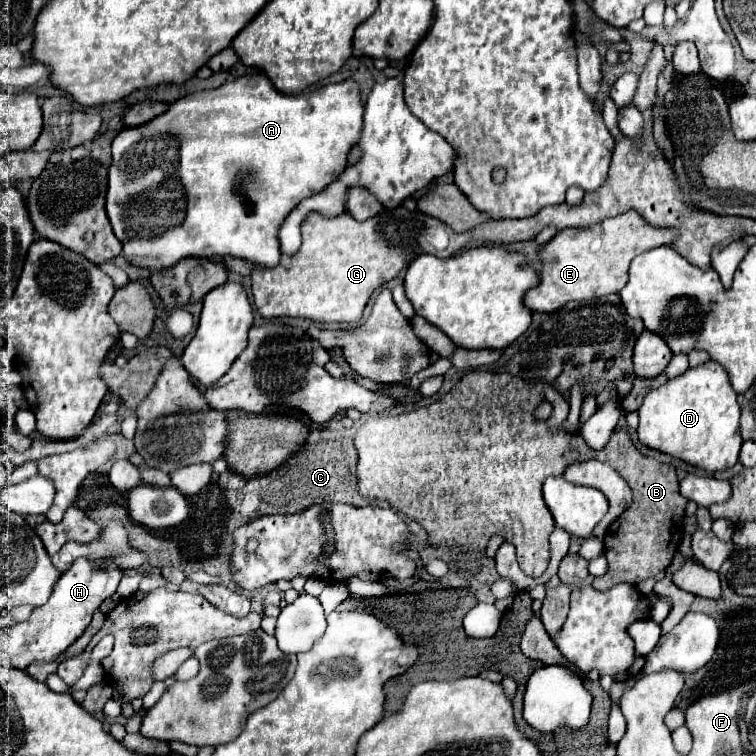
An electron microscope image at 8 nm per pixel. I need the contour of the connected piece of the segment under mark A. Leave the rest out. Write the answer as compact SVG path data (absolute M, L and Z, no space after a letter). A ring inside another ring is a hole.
M249 74L241 76L233 82L225 82L219 88L213 90L201 90L189 96L183 96L175 100L167 112L161 116L149 120L147 124L135 126L135 128L123 128L115 140L113 140L113 164L109 168L109 190L107 190L107 214L113 226L115 236L123 244L123 256L127 262L135 266L157 266L163 270L163 266L173 266L175 262L183 258L215 258L215 256L233 256L233 258L243 258L259 266L273 268L279 264L281 250L279 250L279 240L277 240L277 230L287 218L287 214L303 200L313 196L315 192L321 192L329 182L339 178L339 174L345 168L347 154L351 146L357 144L359 134L361 134L361 122L363 122L363 106L359 98L359 86L355 80L343 80L337 84L327 84L321 90L309 92L309 94L297 94L297 96L285 96L273 88L273 84L261 76L261 74ZM131 186L159 186L155 190L145 190L131 194Z

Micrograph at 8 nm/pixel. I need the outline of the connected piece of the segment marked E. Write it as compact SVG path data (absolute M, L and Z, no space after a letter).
M633 210L605 218L587 230L557 232L539 250L539 284L525 292L523 304L533 312L553 312L571 300L593 300L607 294L617 294L627 284L627 270L635 256L673 240L675 230L647 226Z

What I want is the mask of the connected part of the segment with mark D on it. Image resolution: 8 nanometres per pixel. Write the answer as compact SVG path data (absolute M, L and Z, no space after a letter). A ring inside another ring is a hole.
M705 362L689 368L679 378L669 380L661 388L651 390L639 408L639 442L665 452L673 458L689 462L705 472L731 468L741 450L739 434L739 402L731 388L729 374L719 362Z

